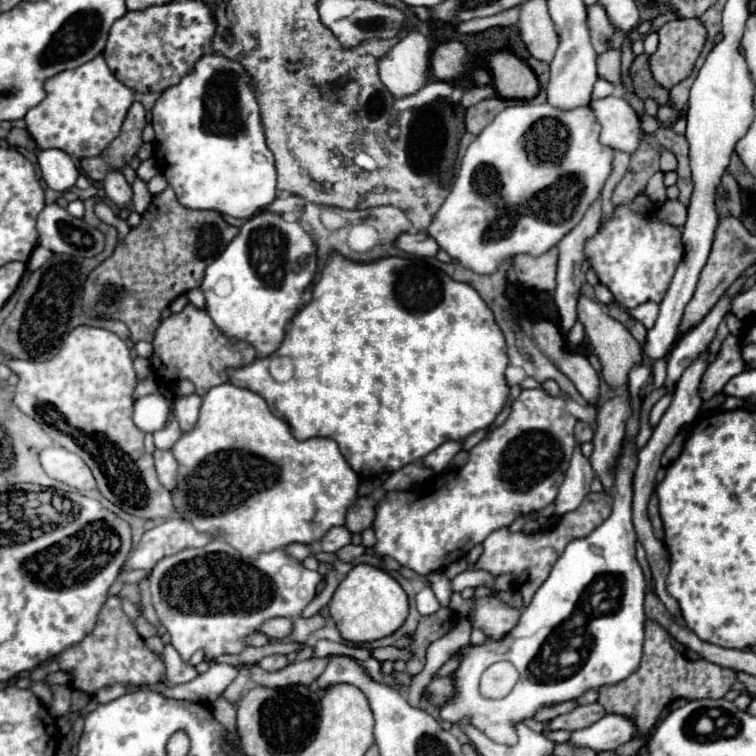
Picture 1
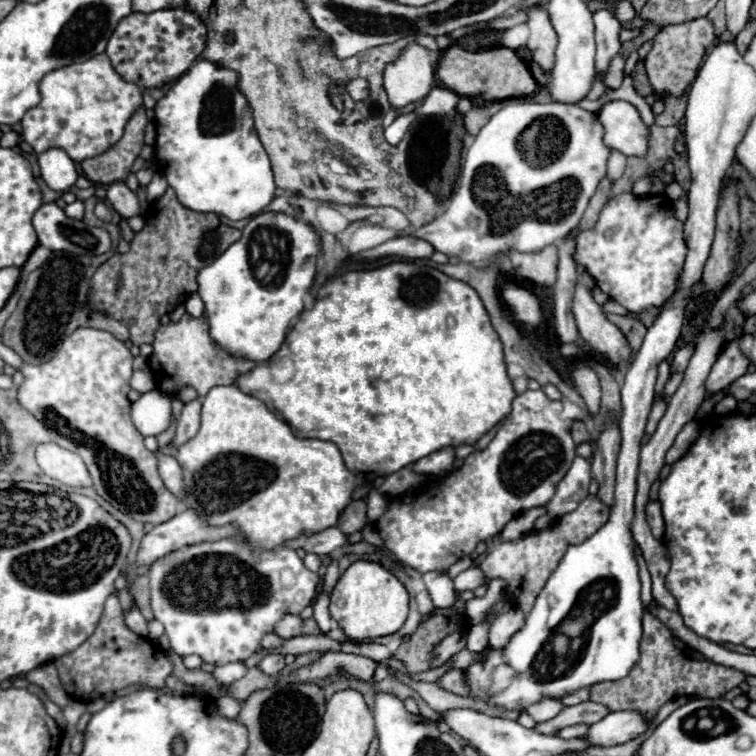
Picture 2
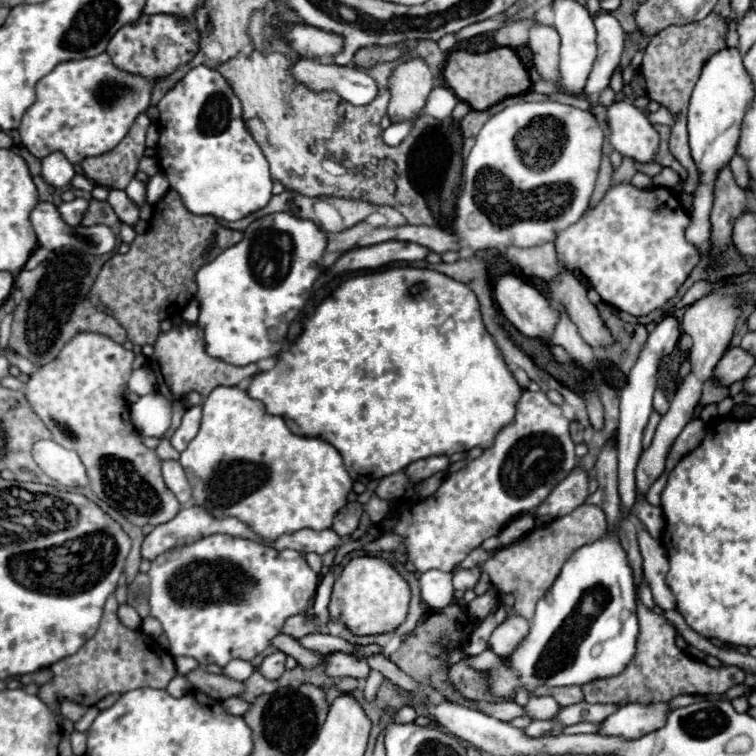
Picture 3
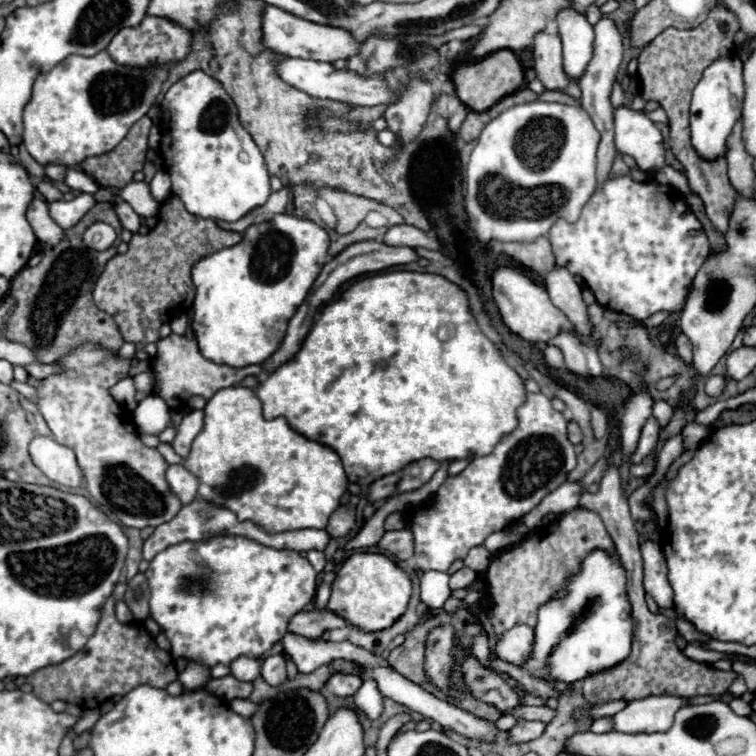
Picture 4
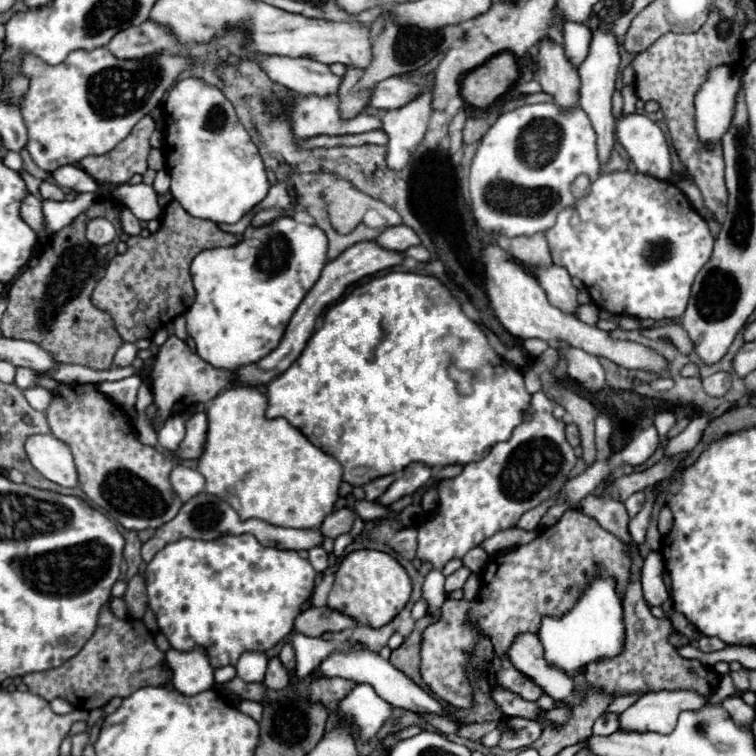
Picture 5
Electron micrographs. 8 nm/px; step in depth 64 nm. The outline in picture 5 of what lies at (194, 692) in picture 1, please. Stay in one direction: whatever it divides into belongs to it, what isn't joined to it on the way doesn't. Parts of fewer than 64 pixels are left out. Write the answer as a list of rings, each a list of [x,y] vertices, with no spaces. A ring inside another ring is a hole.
[[[244,652],[236,664],[238,678],[244,682],[262,682],[268,668],[268,656],[264,652]]]

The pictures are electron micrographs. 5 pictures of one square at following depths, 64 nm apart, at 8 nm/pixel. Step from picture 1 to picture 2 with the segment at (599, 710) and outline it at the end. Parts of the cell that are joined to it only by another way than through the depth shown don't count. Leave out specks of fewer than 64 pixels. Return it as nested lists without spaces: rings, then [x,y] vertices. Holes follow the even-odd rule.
[[[582,702],[573,706],[565,707],[556,718],[540,722],[534,726],[534,730],[538,734],[556,734],[558,730],[566,728],[566,726],[574,726],[574,724],[596,724],[598,720],[602,720],[610,710],[604,708],[602,704],[596,702]]]

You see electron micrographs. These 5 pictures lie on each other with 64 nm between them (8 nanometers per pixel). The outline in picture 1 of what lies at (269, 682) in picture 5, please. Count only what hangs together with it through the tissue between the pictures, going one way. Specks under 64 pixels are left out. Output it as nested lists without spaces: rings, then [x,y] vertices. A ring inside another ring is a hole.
[[[266,656],[266,658],[262,658],[258,664],[260,664],[260,668],[264,668],[266,672],[278,672],[278,670],[282,670],[284,666],[288,666],[288,660],[286,660],[286,656]]]

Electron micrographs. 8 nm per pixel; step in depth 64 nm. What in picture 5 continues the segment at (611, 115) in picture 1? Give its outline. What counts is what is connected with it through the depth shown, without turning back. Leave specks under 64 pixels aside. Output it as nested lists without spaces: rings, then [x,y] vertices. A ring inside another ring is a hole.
[[[628,114],[618,118],[616,132],[620,144],[626,148],[638,172],[668,180],[672,176],[670,148],[664,132],[642,114]]]

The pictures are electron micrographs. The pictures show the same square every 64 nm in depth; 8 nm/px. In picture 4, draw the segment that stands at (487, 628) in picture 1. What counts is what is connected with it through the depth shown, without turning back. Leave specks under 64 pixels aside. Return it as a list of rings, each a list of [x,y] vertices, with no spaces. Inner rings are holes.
[[[524,624],[510,628],[496,642],[496,654],[514,666],[524,666],[532,654],[532,648],[534,648],[534,630]]]

